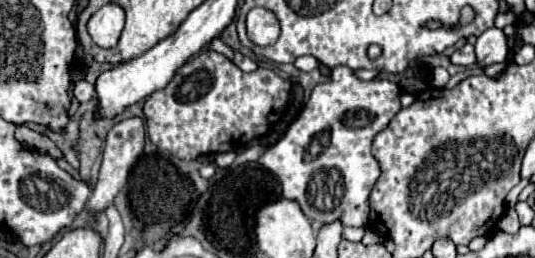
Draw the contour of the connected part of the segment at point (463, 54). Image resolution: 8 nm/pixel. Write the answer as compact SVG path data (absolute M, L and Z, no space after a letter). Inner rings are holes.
M466 43L462 49L458 49L458 51L450 57L450 61L454 65L464 67L466 67L466 65L476 64L474 46L470 43Z

